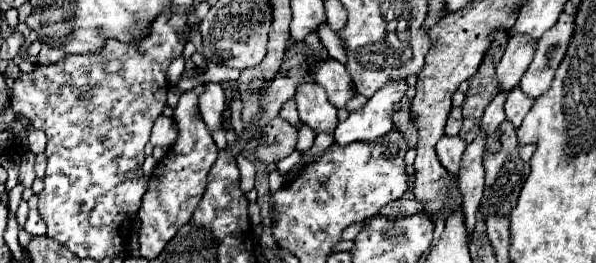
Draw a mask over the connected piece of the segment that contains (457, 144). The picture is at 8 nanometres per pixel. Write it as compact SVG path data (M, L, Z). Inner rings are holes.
M443 135L443 137L439 139L439 143L437 143L437 155L439 155L441 165L443 165L447 171L451 171L451 173L457 175L457 171L459 171L459 161L461 161L461 155L463 155L465 147L467 147L467 143L465 143L463 139Z

